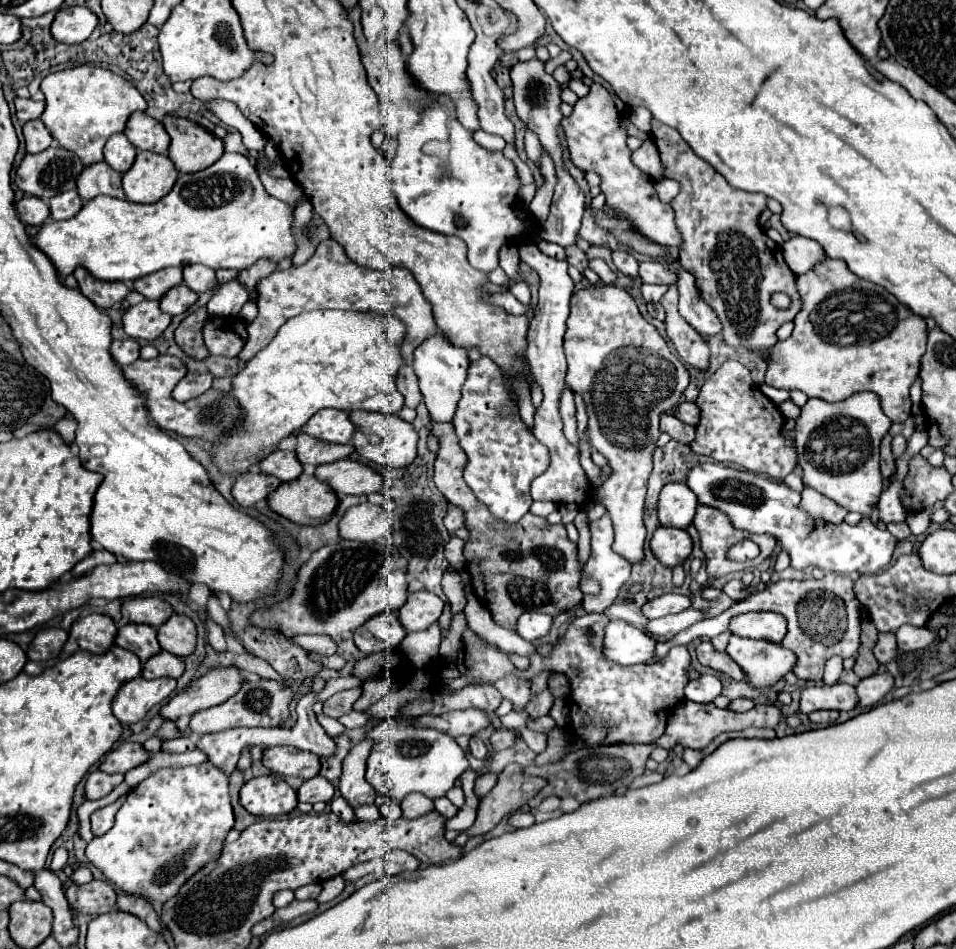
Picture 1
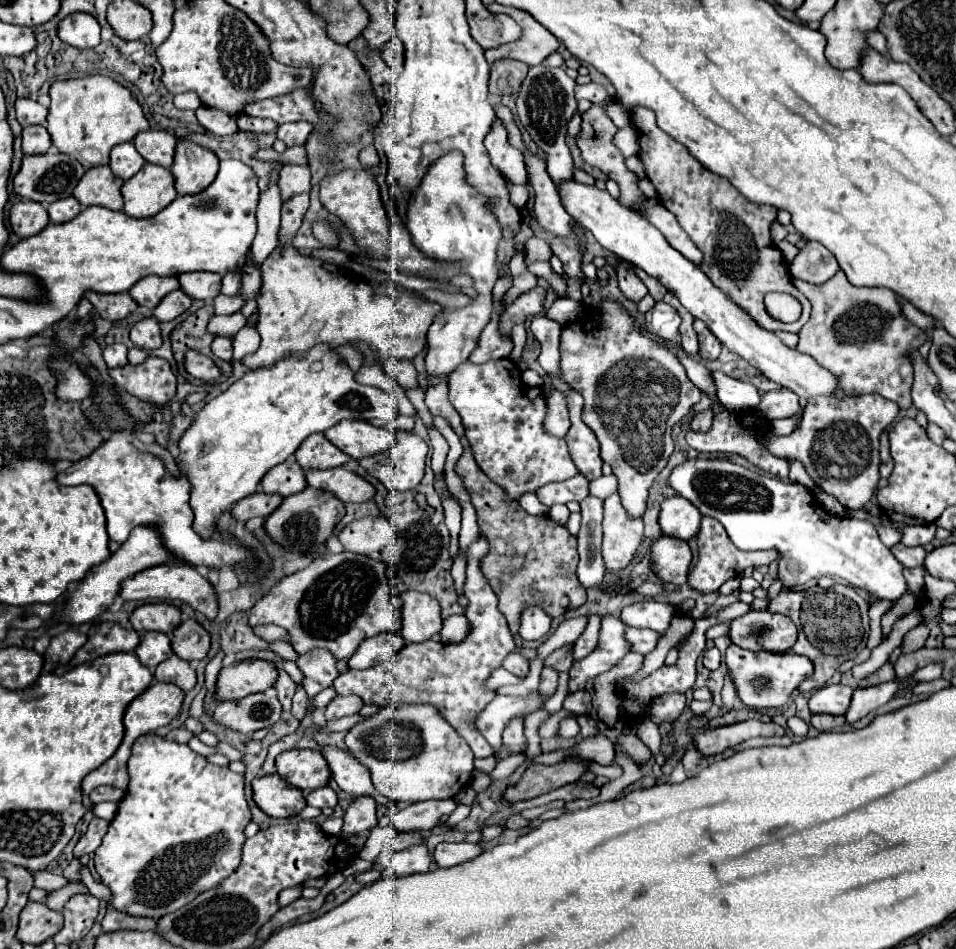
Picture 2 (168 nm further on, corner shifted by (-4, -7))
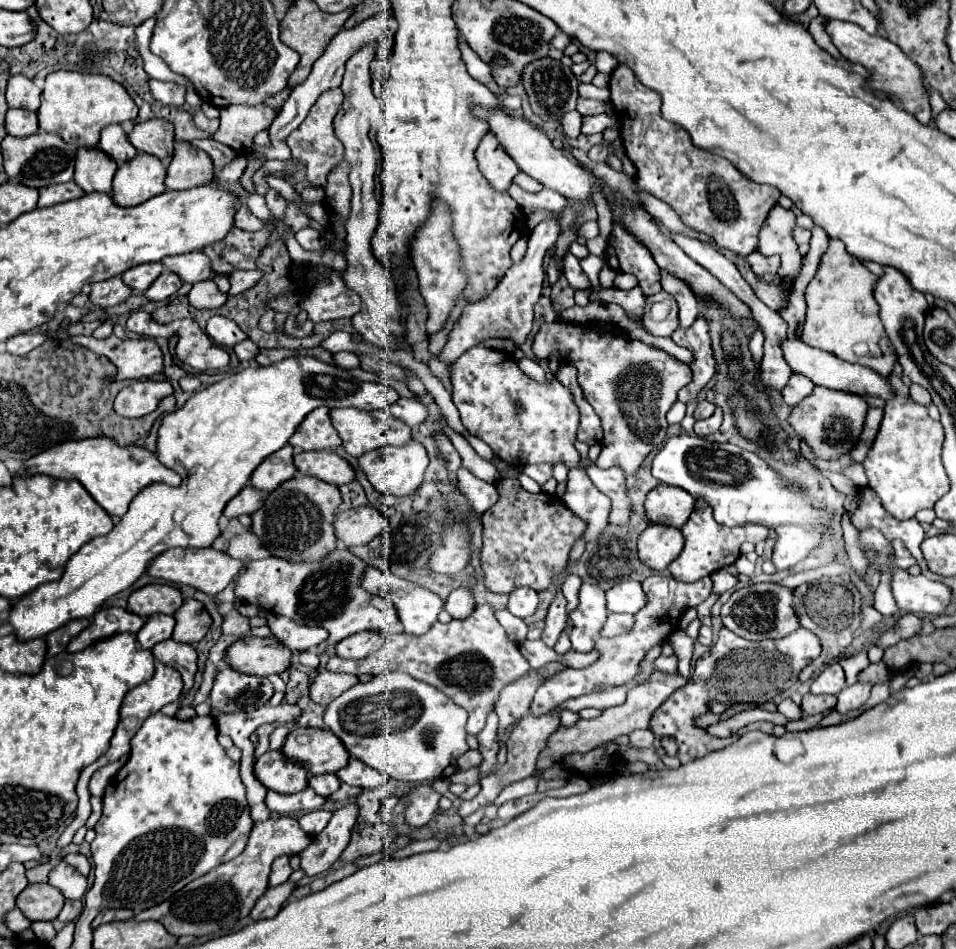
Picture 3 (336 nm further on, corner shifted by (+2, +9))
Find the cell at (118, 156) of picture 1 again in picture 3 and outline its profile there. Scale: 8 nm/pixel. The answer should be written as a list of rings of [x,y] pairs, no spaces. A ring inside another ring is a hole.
[[[111,124],[101,130],[99,148],[103,152],[107,152],[117,164],[125,164],[127,160],[135,158],[135,154],[137,154],[137,150],[129,144],[127,134],[123,132],[123,128],[119,124]]]

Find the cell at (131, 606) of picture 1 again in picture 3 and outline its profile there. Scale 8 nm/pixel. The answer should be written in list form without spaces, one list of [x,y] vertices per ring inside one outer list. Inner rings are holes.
[[[147,584],[129,596],[127,610],[141,618],[149,618],[153,614],[173,616],[181,604],[183,604],[183,596],[179,588],[167,584]]]

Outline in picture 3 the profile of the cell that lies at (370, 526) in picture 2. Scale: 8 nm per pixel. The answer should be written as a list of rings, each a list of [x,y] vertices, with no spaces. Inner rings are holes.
[[[361,506],[335,516],[335,536],[347,546],[369,544],[385,528],[385,516],[373,506]]]

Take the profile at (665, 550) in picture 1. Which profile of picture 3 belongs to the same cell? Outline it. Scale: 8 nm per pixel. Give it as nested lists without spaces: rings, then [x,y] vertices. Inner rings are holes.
[[[651,524],[639,536],[639,560],[653,570],[665,570],[681,552],[683,534],[673,526]]]

